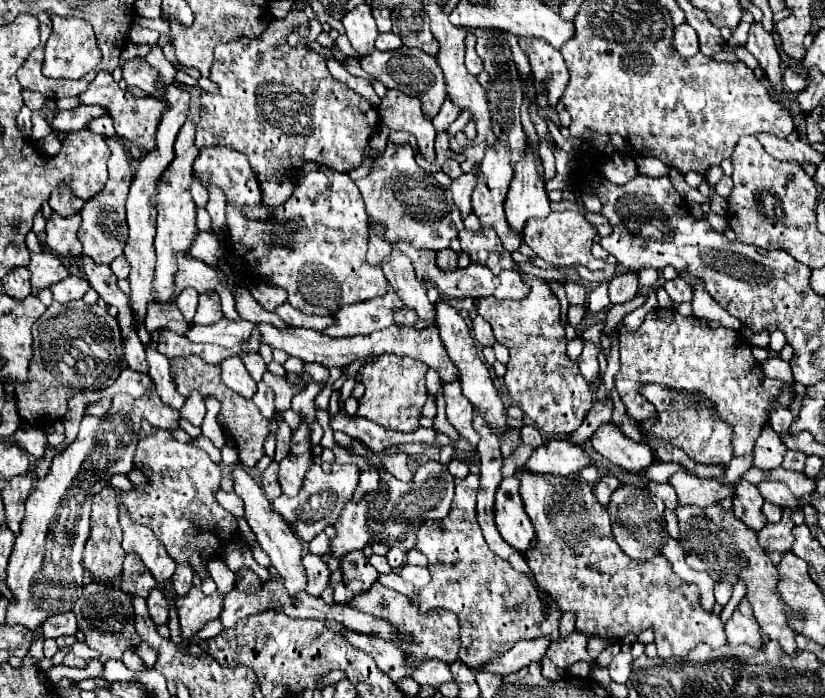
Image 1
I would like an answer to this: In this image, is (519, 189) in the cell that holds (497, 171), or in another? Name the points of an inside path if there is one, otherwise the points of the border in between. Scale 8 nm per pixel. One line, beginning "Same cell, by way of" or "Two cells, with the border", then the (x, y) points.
Two cells, with the border (513, 169), (512, 183), (509, 185), (508, 195), (504, 204), (505, 217), (510, 228), (515, 233), (523, 233)

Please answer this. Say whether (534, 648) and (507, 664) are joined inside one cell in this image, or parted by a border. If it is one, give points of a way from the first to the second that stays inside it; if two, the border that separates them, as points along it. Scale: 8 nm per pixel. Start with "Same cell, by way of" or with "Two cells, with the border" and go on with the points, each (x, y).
Same cell, by way of (520, 660)

